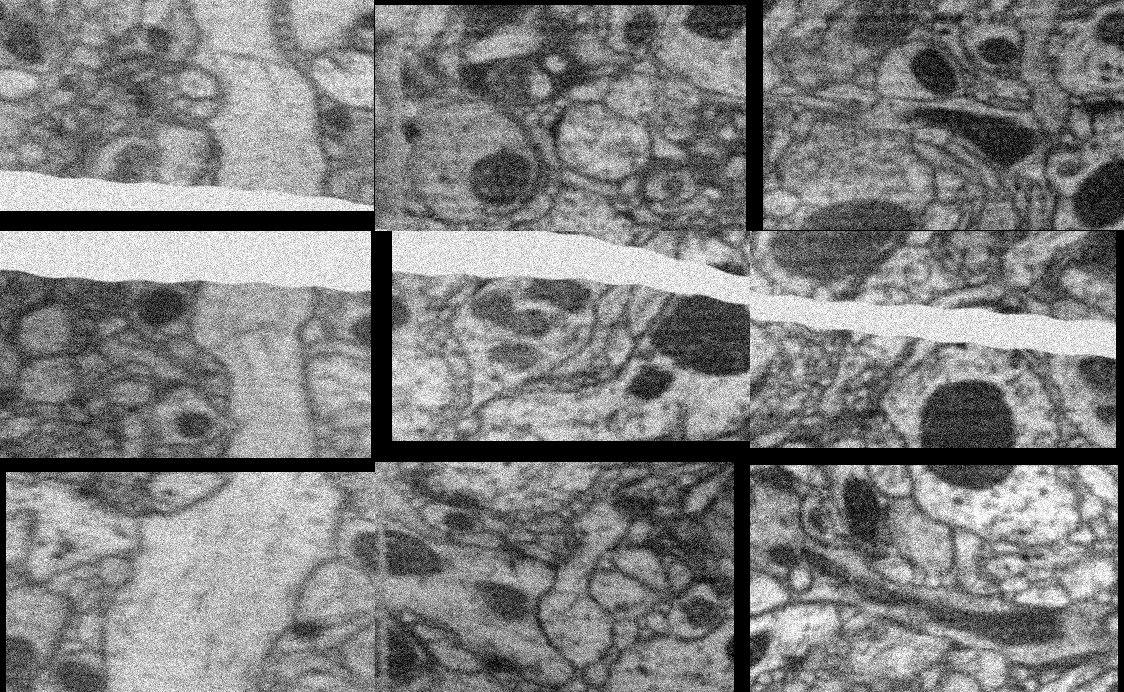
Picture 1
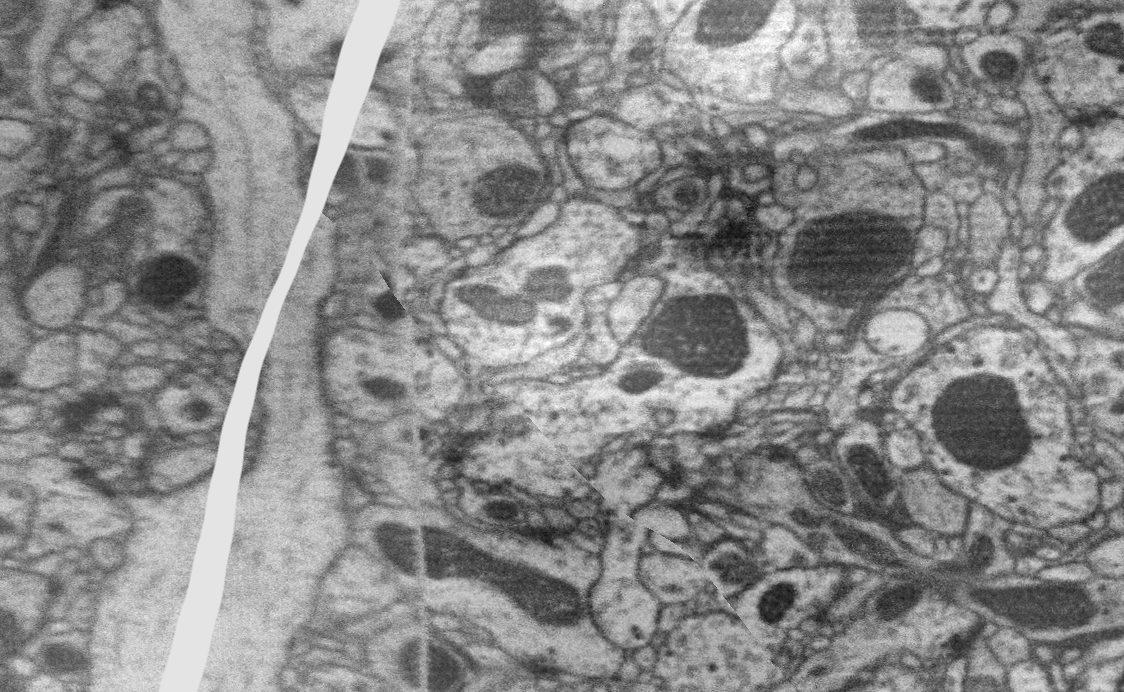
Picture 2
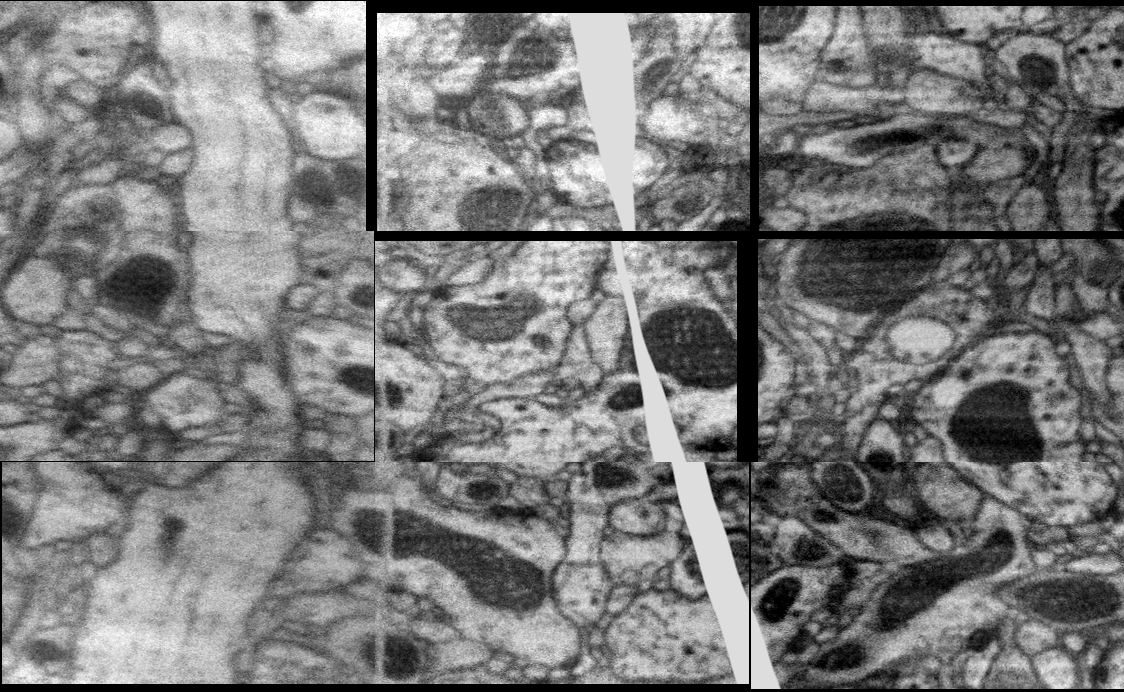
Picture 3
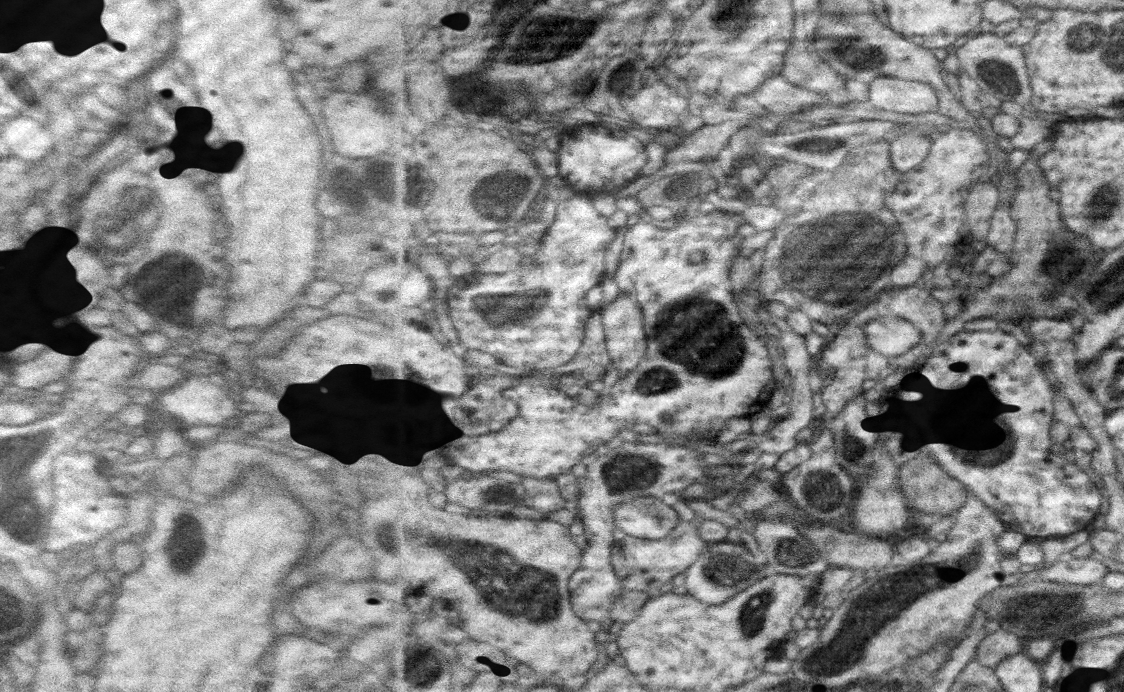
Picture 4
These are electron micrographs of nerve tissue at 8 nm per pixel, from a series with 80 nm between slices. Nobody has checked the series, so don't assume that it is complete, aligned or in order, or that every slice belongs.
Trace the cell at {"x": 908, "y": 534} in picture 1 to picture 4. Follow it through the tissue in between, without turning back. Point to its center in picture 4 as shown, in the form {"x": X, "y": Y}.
{"x": 930, "y": 490}

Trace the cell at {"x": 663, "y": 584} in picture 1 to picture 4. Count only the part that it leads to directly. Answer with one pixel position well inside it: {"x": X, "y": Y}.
{"x": 649, "y": 519}

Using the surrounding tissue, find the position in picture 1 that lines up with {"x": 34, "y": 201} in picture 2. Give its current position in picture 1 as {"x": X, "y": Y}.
{"x": 44, "y": 142}

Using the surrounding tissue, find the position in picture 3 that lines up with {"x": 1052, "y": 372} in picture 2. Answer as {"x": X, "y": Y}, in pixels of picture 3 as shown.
{"x": 1073, "y": 380}

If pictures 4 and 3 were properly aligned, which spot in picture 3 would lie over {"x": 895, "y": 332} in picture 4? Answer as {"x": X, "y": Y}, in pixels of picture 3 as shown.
{"x": 923, "y": 335}

